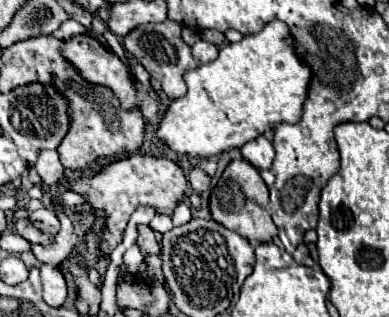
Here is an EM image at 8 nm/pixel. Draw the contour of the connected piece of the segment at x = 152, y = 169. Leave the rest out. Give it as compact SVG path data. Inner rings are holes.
M129 155L125 159L103 165L97 173L89 177L79 177L69 181L69 191L79 193L87 205L91 205L95 211L103 211L107 217L105 227L101 231L101 243L99 243L101 259L109 257L113 247L121 243L125 227L137 207L149 205L155 209L155 213L171 217L175 207L185 197L187 189L189 183L175 161L165 157L151 157L151 155Z

